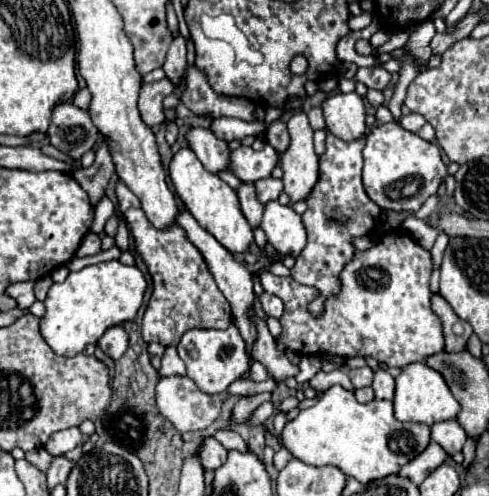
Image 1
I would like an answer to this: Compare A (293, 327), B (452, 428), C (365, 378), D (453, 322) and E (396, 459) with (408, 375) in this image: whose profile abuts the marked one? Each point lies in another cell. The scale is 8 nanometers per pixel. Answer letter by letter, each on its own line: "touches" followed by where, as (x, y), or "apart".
A: touches (413, 362)
B: touches (442, 420)
C: apart
D: apart
E: touches (407, 421)

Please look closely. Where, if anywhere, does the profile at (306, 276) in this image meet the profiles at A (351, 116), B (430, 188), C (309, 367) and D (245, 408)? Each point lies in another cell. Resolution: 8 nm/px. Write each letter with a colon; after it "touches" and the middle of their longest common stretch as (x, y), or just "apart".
A: touches (342, 138)
B: touches (362, 181)
C: apart
D: apart

